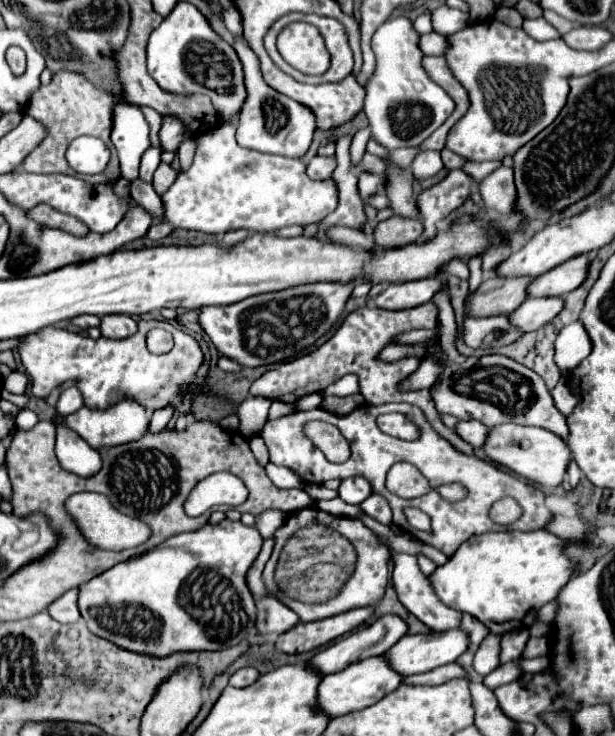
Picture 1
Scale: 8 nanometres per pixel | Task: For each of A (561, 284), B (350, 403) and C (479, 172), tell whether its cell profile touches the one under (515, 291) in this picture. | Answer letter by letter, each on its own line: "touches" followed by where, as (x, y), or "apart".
A: touches (526, 288)
B: apart
C: apart

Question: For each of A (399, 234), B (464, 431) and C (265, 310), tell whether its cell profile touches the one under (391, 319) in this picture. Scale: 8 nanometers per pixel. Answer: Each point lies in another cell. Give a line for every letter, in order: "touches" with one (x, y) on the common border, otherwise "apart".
A: apart
B: touches (462, 439)
C: touches (285, 360)

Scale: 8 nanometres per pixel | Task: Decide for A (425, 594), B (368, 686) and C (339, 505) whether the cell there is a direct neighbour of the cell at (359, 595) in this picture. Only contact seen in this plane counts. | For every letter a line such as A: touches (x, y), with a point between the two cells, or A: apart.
A: touches (391, 564)
B: apart
C: touches (334, 514)

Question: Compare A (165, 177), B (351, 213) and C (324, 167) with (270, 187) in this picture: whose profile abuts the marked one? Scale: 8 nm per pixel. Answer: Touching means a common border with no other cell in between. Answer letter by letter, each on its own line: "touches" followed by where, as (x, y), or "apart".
A: touches (171, 185)
B: touches (338, 198)
C: touches (315, 179)

